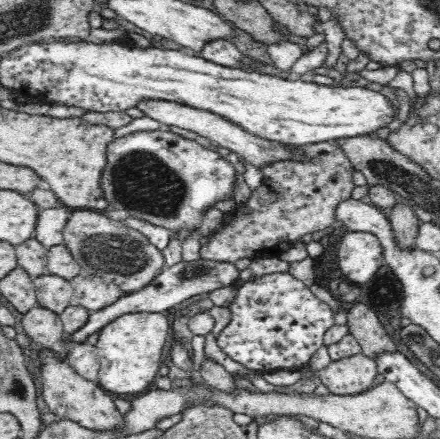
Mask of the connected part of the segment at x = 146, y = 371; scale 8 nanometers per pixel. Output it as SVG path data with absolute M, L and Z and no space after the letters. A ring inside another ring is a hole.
M126 312L100 328L96 348L100 372L96 382L114 394L141 394L157 378L162 350L170 334L168 318L161 312Z

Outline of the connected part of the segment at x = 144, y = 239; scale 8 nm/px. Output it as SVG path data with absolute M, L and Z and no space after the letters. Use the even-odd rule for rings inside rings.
M71 209L63 239L83 274L98 275L106 282L116 283L126 294L148 286L165 264L162 250L147 236L95 209Z

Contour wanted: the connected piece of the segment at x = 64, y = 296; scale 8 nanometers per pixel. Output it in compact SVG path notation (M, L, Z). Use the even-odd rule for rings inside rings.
M46 274L33 278L37 302L44 308L60 314L68 305L74 294L74 287L69 280L60 276Z

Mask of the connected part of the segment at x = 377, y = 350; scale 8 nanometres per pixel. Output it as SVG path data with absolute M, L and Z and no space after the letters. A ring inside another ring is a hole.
M354 302L350 305L347 312L347 320L347 325L350 327L350 335L356 337L361 346L361 353L364 356L376 360L380 353L395 353L397 351L396 344L394 344L390 339L390 335L386 333L386 330L380 324L378 316L366 304Z

